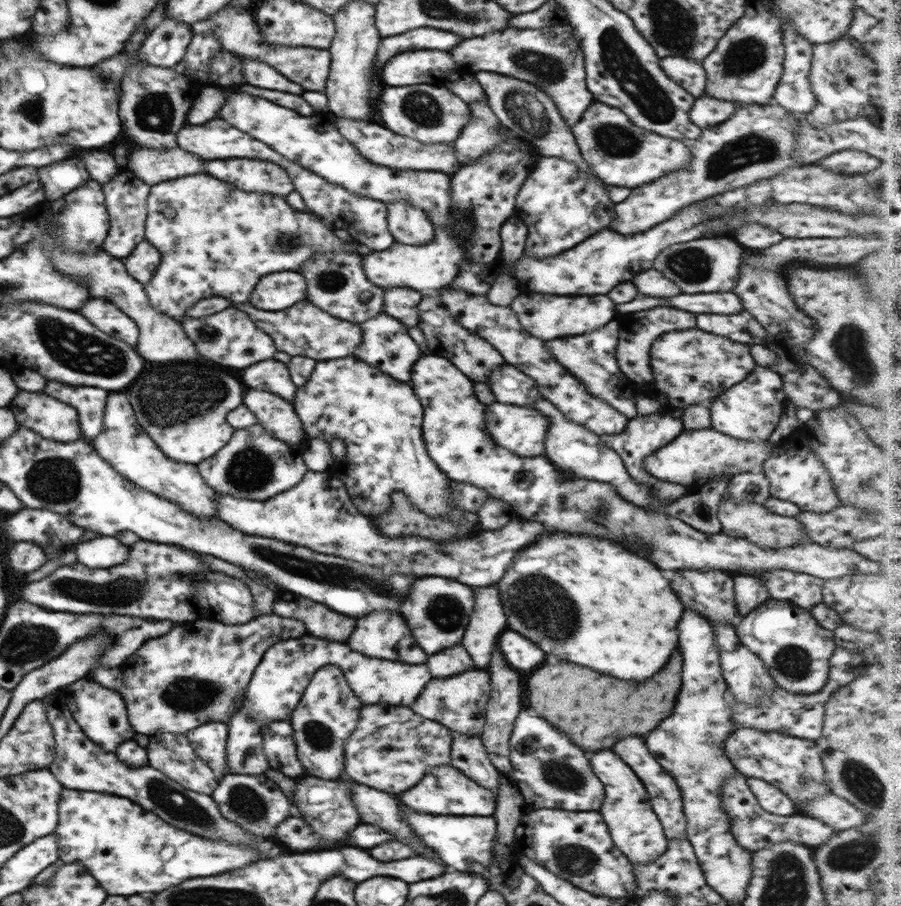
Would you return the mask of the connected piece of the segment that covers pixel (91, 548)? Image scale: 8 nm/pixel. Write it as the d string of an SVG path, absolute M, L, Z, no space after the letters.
M97 536L76 543L77 562L93 569L111 569L129 557L129 546L115 536Z

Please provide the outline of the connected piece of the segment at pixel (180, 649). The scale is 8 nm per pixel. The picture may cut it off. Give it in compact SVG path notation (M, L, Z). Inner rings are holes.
M263 614L244 624L227 625L221 622L198 618L190 623L175 626L168 634L147 640L119 667L123 674L120 696L124 699L130 726L140 734L158 733L186 734L190 729L207 722L228 722L241 698L255 668L262 661L264 653L274 643L300 638L306 635L305 624L295 618L284 618L277 614Z

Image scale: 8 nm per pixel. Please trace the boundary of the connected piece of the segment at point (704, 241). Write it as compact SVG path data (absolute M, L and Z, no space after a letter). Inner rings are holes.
M704 236L694 242L678 243L667 246L656 255L653 268L664 274L664 278L672 280L680 286L681 292L690 294L692 290L700 292L728 292L738 282L738 264L744 252L738 241L731 236Z

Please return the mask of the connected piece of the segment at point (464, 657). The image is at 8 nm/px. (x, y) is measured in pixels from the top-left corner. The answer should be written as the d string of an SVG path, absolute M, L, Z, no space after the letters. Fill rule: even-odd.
M462 646L442 649L440 654L432 654L428 658L428 670L434 678L448 678L468 668L474 669L476 666L472 657L468 656L468 652Z

